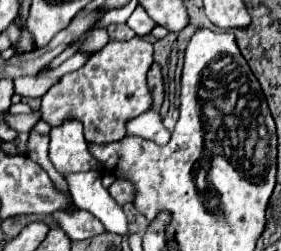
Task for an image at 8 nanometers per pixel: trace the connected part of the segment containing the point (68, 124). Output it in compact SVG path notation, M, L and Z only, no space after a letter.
M75 118L65 120L59 126L53 126L49 138L49 160L63 178L77 172L99 170L97 160L93 160L93 156L87 150L83 124Z

